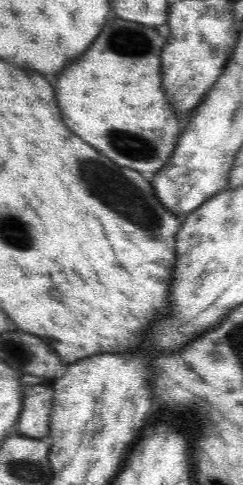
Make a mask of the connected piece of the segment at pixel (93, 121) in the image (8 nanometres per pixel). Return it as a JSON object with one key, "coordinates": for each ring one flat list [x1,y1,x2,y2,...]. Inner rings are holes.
{"coordinates":[[111,20,79,62,59,72,55,82,65,124,119,166,149,176,169,162,183,131,182,119,174,116,163,89,159,56,165,42,165,32,159,36,149,26]]}

